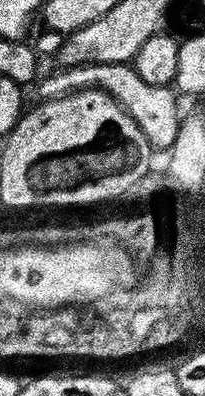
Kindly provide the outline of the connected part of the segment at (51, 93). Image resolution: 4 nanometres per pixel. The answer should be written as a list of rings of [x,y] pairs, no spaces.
[[[131,63],[126,64],[75,64],[73,68],[61,67],[60,72],[52,72],[44,81],[41,79],[40,100],[53,100],[56,96],[64,96],[68,92],[77,92],[83,88],[100,88],[108,92],[138,122],[142,134],[146,134],[153,149],[171,149],[174,138],[178,134],[178,126],[182,119],[182,111],[176,105],[177,93],[171,87],[150,86],[132,69]]]

